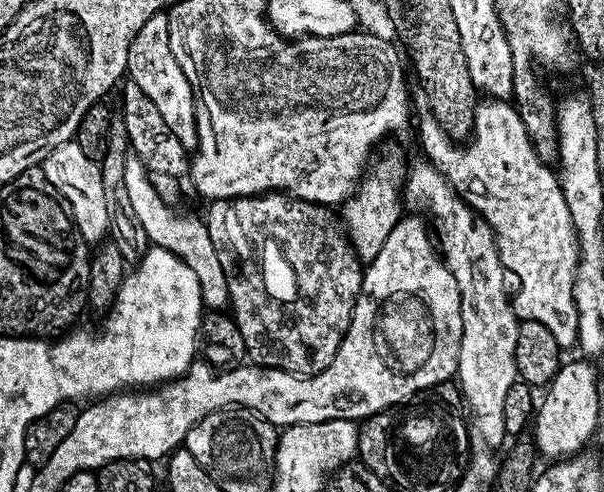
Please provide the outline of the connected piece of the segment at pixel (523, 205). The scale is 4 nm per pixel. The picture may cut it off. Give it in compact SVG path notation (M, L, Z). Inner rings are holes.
M509 100L478 101L473 133L464 144L454 144L439 128L433 115L422 113L417 130L421 133L421 150L426 159L440 170L441 175L453 186L453 191L481 215L493 229L501 262L510 275L517 277L517 294L512 295L513 310L518 319L543 324L555 336L562 351L569 352L577 346L577 309L573 303L573 281L577 267L577 237L571 224L571 212L567 212L567 200L563 200L558 175L549 171L542 162L533 141L529 138L516 105Z

